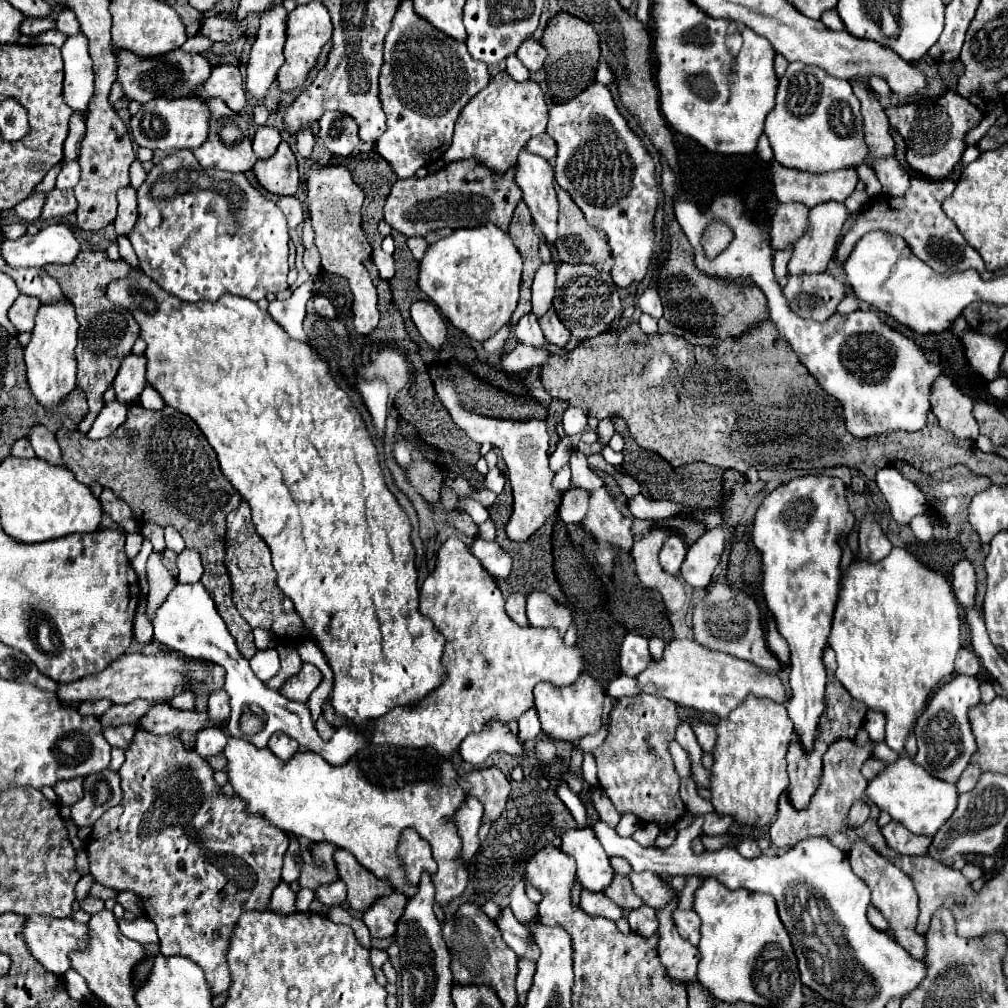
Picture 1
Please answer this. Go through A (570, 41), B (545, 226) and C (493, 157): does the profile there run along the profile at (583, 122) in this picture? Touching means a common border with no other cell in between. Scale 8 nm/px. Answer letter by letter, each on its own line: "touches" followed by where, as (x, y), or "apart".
A: touches (574, 96)
B: touches (554, 174)
C: touches (547, 118)

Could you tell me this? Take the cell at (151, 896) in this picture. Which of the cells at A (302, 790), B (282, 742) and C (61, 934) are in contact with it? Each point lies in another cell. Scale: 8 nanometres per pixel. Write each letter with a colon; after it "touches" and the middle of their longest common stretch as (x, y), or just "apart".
A: touches (260, 816)
B: apart
C: apart

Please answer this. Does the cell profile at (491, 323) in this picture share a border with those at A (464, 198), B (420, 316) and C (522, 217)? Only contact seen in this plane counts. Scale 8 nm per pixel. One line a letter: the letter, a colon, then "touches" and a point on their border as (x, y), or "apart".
A: touches (483, 224)
B: touches (439, 311)
C: touches (520, 276)

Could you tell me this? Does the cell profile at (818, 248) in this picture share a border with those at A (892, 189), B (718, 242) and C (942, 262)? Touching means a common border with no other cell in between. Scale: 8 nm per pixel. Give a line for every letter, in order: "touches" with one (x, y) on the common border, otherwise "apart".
A: apart
B: apart
C: touches (835, 249)

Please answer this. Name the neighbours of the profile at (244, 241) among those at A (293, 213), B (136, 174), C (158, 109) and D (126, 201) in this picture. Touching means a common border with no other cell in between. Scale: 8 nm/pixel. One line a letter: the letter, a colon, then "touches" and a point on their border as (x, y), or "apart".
A: touches (283, 214)
B: touches (143, 182)
C: touches (179, 149)
D: touches (137, 213)

